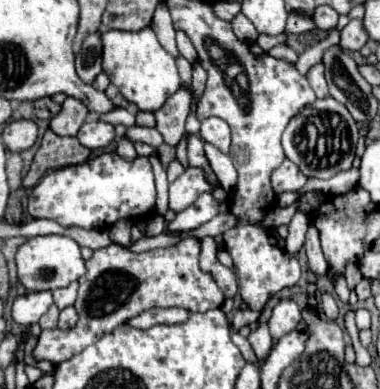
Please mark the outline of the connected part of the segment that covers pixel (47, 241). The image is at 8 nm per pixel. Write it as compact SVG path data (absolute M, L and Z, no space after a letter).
M36 236L26 240L16 252L16 266L18 266L18 280L30 292L66 288L70 282L80 280L86 274L80 246L76 244L76 240L68 236Z

